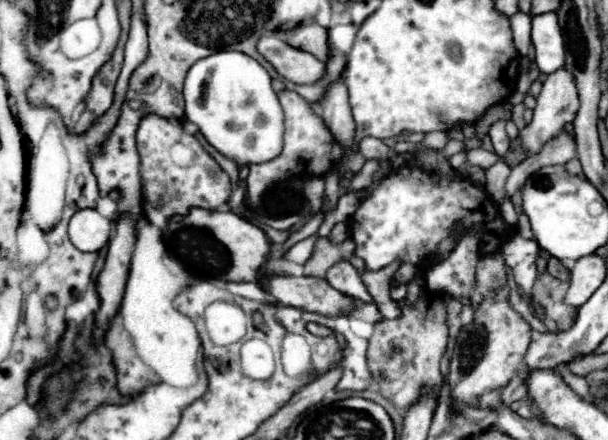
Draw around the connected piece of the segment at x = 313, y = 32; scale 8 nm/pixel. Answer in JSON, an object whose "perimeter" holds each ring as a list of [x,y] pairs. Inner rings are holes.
{"perimeter":[[[316,22],[314,24],[300,24],[298,30],[288,38],[288,44],[314,54],[320,62],[326,62],[330,58],[328,30]]]}

